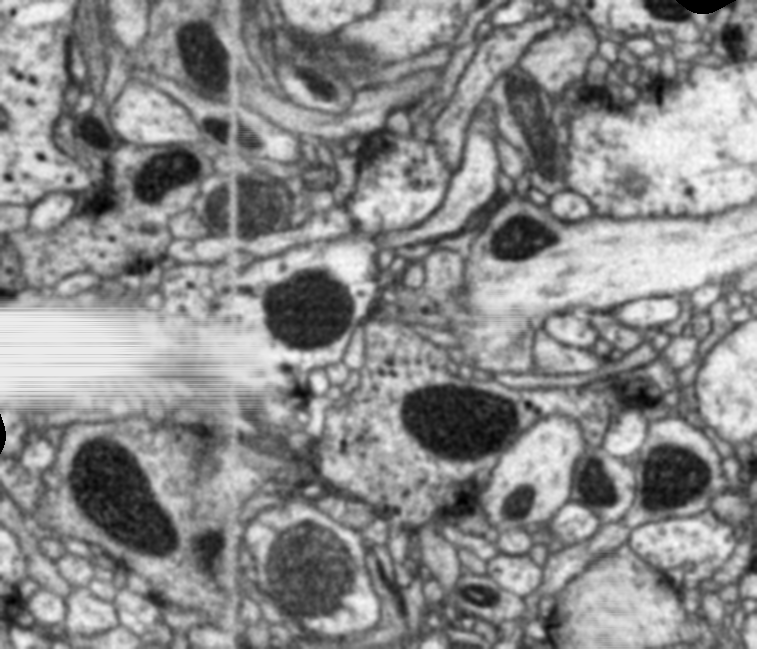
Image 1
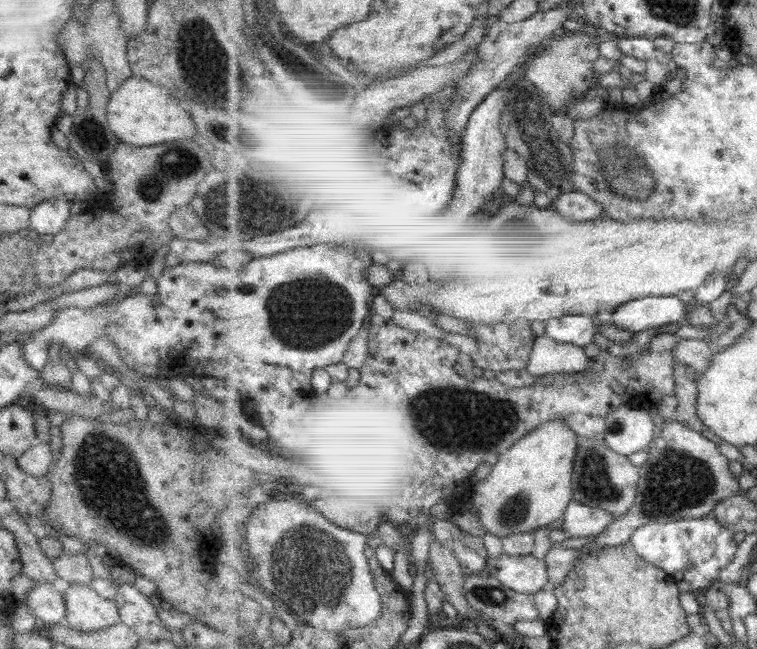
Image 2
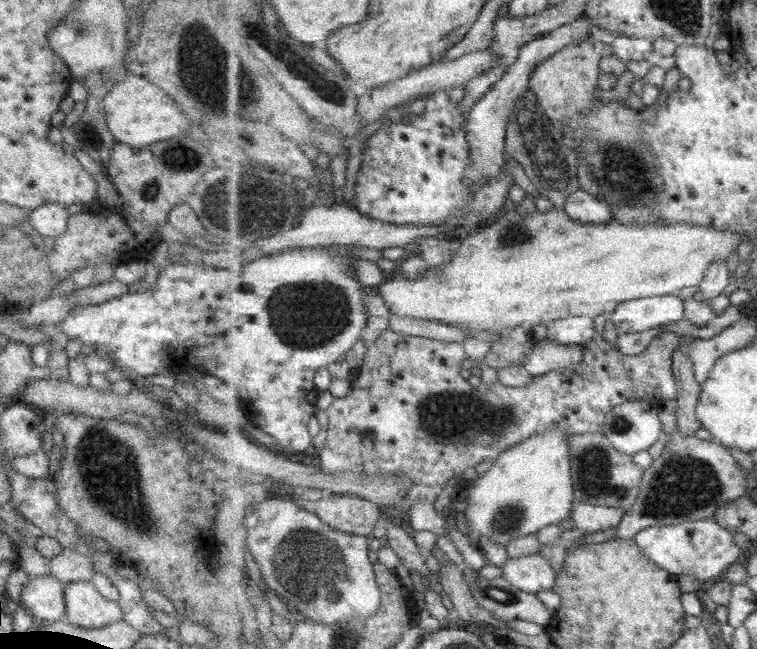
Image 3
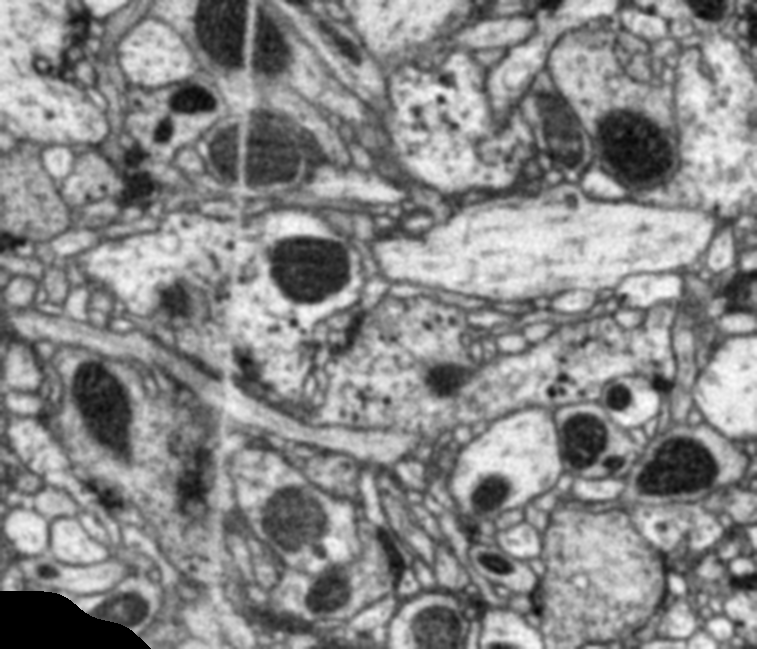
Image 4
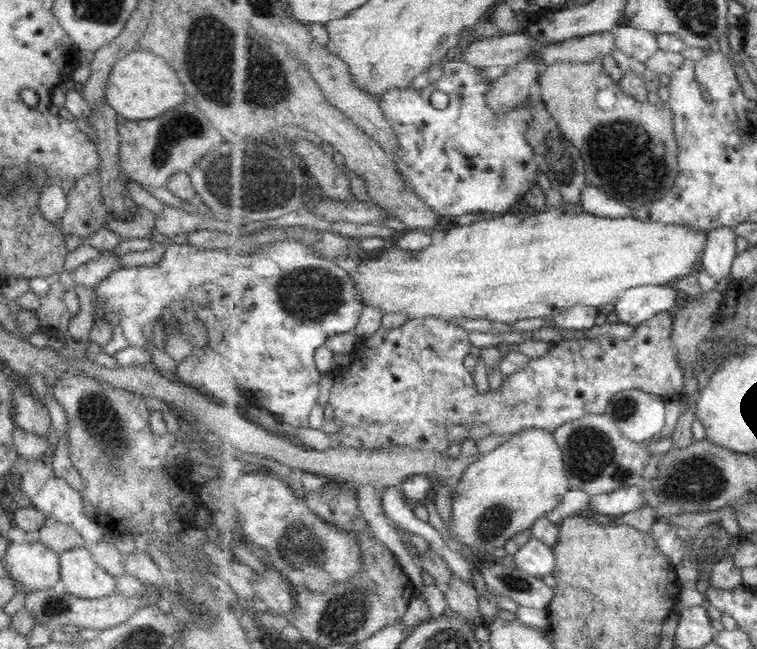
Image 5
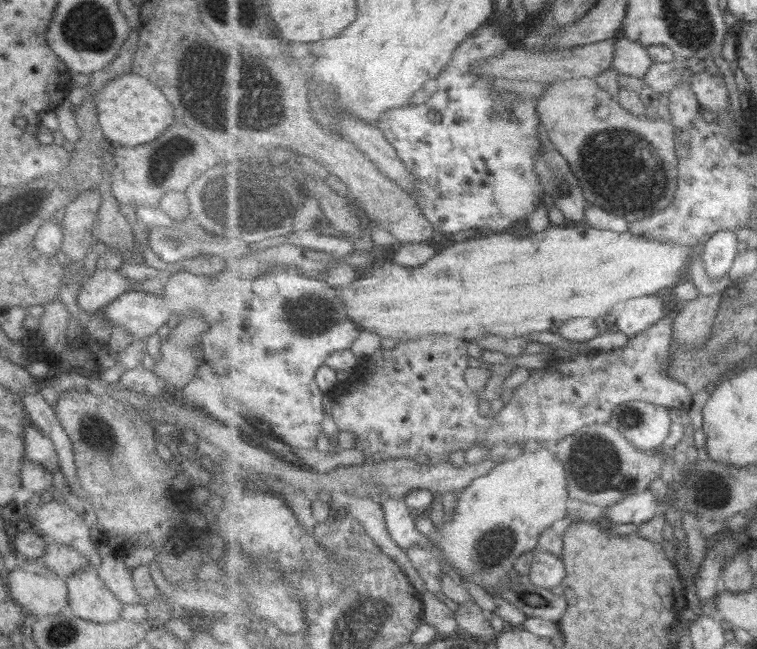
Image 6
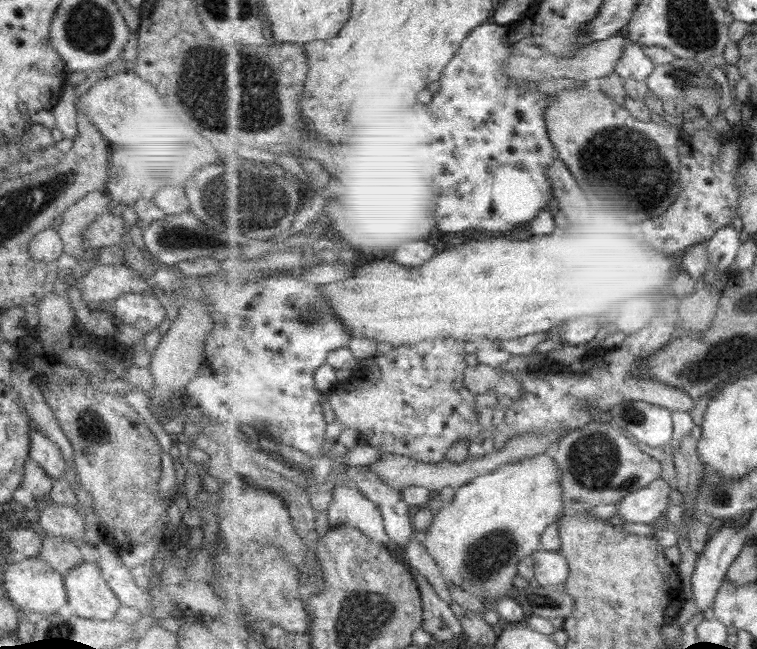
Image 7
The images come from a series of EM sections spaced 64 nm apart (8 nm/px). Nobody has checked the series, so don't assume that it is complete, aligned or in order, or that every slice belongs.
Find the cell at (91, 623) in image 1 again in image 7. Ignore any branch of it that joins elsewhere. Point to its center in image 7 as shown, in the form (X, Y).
(88, 596)

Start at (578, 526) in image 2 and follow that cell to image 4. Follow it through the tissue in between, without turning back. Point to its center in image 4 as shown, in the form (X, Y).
(592, 491)

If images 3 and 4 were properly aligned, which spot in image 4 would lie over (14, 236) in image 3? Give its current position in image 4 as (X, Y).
(22, 171)

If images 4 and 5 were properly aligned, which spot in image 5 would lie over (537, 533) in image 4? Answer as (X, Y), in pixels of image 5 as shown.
(545, 550)

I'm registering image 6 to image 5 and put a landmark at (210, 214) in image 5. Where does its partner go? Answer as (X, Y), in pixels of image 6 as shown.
(207, 237)

